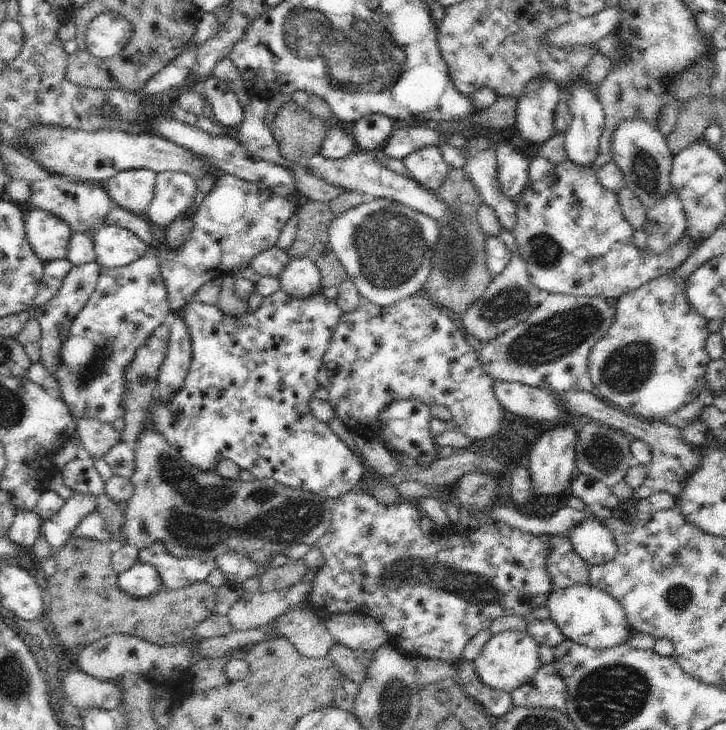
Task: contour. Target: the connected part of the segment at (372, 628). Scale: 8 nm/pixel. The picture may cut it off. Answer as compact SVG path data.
M347 612L323 617L327 631L334 641L346 645L352 650L361 648L364 651L376 652L381 646L391 642L391 636L386 632L383 624L373 616L366 613Z

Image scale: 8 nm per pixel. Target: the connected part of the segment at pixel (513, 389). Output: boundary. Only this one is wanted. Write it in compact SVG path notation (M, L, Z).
M498 381L494 382L493 391L506 410L523 418L554 422L564 416L562 413L566 413L553 395L554 392L544 388L531 387L518 381Z

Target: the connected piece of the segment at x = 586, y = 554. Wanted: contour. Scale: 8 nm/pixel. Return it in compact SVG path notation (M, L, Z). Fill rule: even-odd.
M594 514L573 528L569 539L578 556L592 567L609 563L617 555L619 542Z

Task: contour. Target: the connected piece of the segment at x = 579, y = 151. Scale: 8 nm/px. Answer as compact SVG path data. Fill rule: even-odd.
M582 79L576 85L569 85L569 88L564 91L564 98L566 98L572 113L572 122L564 133L567 159L578 165L580 169L592 168L599 153L599 140L606 124L602 103L594 92L590 92L588 82Z

